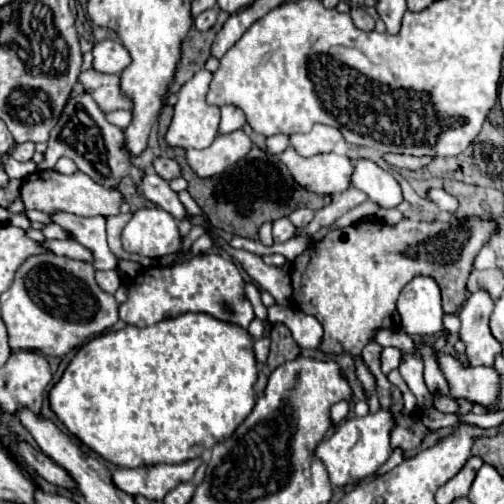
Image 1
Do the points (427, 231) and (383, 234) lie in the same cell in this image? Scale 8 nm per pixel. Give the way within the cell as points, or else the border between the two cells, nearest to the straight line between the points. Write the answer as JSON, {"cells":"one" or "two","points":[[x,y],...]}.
{"cells":"one","points":[[405,237]]}

